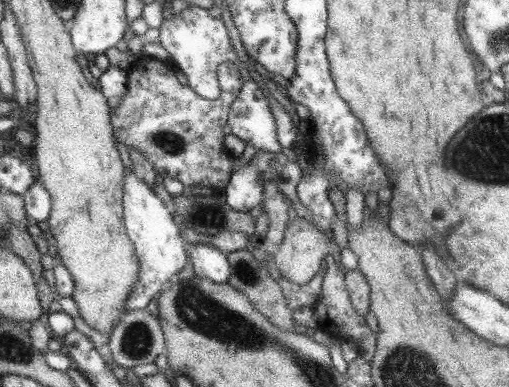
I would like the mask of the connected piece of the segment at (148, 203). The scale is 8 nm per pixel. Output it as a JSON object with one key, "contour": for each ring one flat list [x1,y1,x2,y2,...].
{"contour":[[134,171,129,172,125,182,126,232,135,246,135,255,139,258,139,278,131,298,127,297,126,310,145,309,147,304,169,284,169,278,181,272,188,262,185,242,179,236,179,228,173,222,173,214,167,210,161,198,149,190,143,180,137,180]]}

